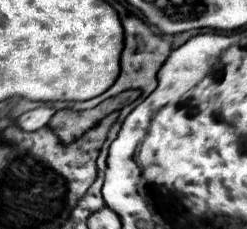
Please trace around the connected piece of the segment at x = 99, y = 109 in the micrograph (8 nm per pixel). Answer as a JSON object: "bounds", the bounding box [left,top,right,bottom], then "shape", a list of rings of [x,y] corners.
{"bounds":[48,90,140,144],"shape":[[[126,90],[114,98],[104,100],[92,110],[86,112],[72,112],[72,110],[60,110],[50,118],[48,128],[60,138],[62,144],[72,144],[76,138],[80,138],[84,132],[88,132],[92,126],[96,126],[104,116],[108,116],[114,110],[120,110],[124,102],[134,102],[140,96],[138,90]]]}

